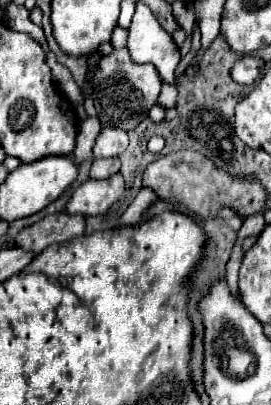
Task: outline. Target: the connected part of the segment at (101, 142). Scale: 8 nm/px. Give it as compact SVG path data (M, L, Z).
M102 128L100 136L94 144L94 156L96 158L112 158L120 156L128 146L128 134L120 128Z

